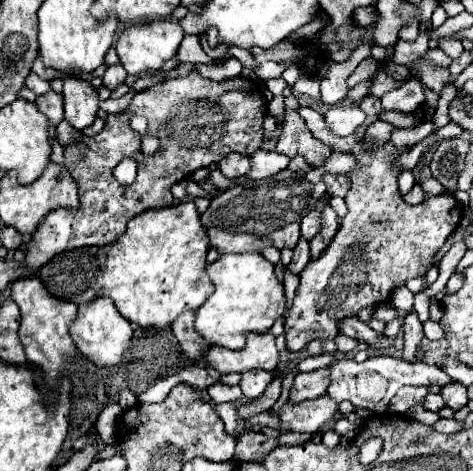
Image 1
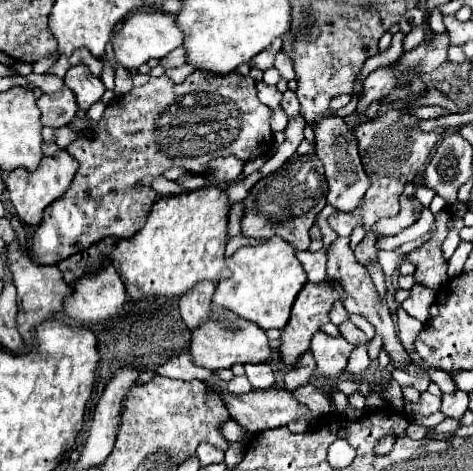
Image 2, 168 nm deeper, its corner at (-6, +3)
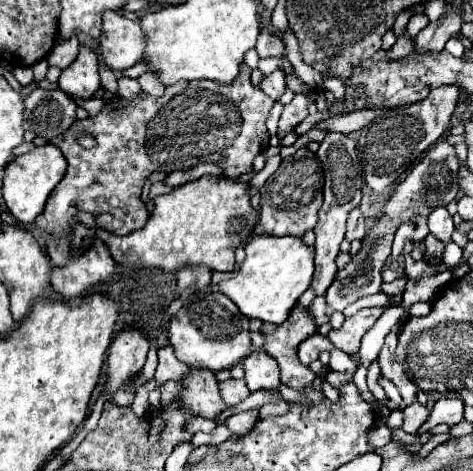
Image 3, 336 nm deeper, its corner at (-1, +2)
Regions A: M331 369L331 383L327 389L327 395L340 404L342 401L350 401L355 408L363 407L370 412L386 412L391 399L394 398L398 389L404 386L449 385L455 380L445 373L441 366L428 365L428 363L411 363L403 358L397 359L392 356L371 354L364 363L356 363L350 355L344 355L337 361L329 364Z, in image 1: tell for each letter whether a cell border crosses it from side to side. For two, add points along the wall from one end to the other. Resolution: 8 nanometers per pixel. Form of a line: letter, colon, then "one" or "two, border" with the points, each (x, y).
A: one

